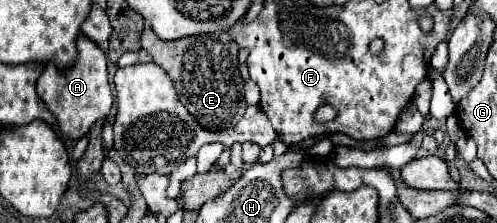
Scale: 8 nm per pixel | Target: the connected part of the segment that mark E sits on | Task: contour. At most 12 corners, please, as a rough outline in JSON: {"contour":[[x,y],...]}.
{"contour":[[230,33],[142,49],[176,83],[188,113],[224,131],[246,111]]}

